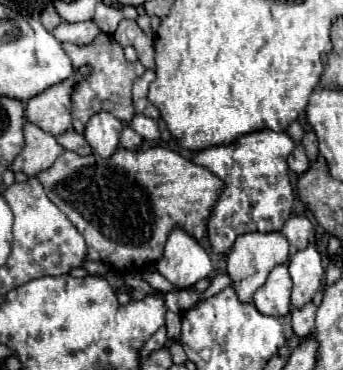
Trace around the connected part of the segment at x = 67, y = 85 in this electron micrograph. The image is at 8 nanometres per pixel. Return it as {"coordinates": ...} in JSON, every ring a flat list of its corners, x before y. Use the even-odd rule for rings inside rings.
{"coordinates":[[79,68,71,74,69,80,55,84,45,92,33,96,25,104,27,120,51,136,61,136,63,132,67,132,71,128,71,100,69,100,71,86,87,72,89,72,87,68]]}

